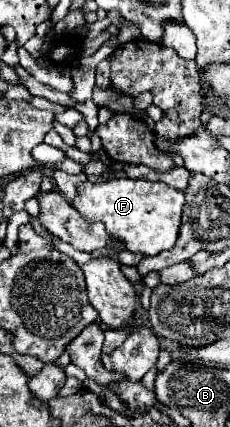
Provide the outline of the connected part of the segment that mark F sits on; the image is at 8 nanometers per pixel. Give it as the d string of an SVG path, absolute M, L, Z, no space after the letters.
M110 180L110 182L80 182L72 200L74 208L90 222L102 222L112 236L122 238L126 250L156 256L174 248L180 228L180 214L184 206L184 192L170 188L164 182L148 180Z

